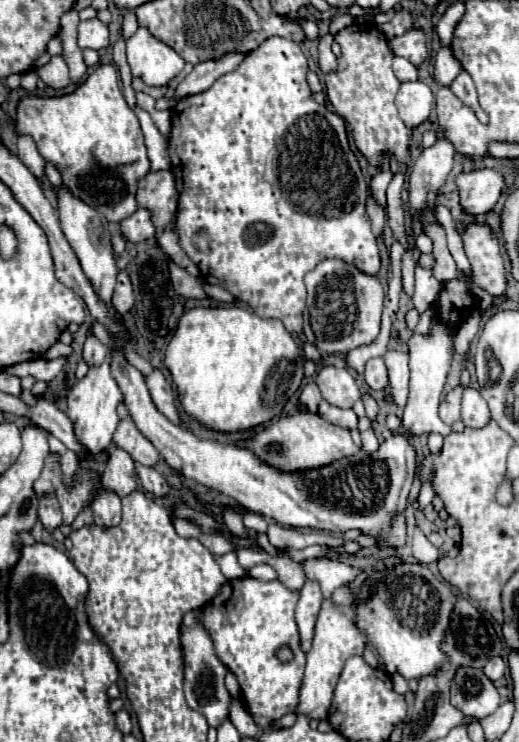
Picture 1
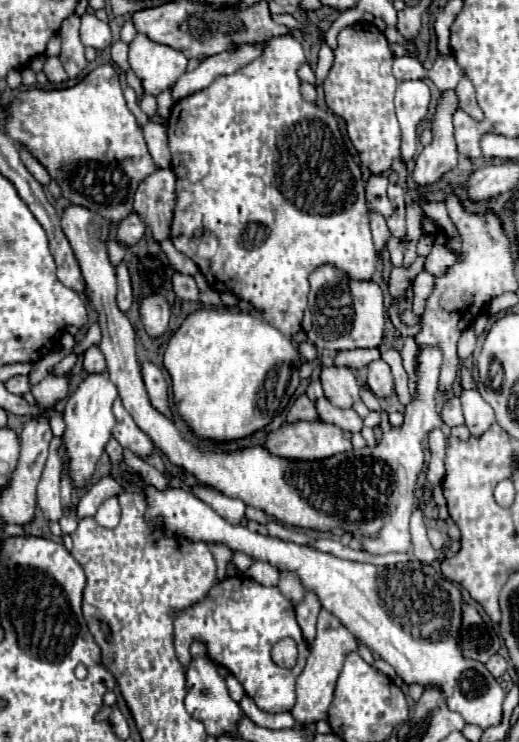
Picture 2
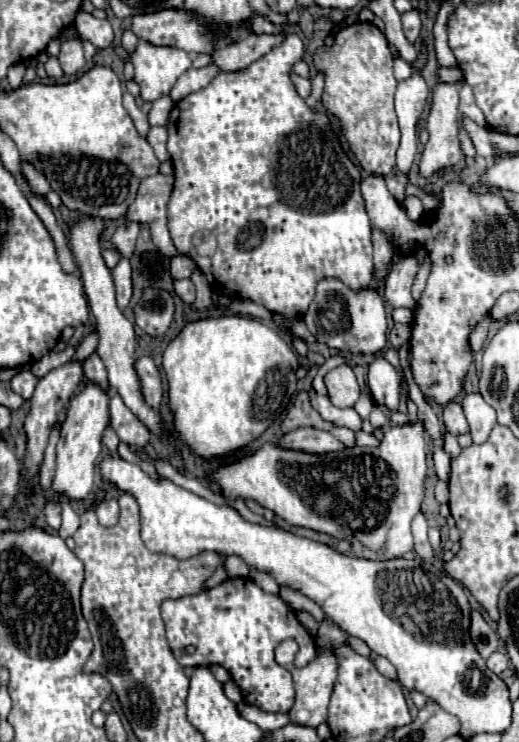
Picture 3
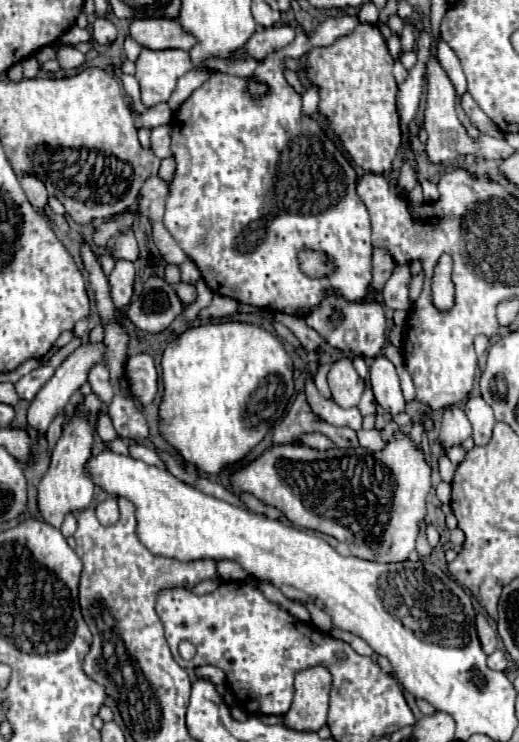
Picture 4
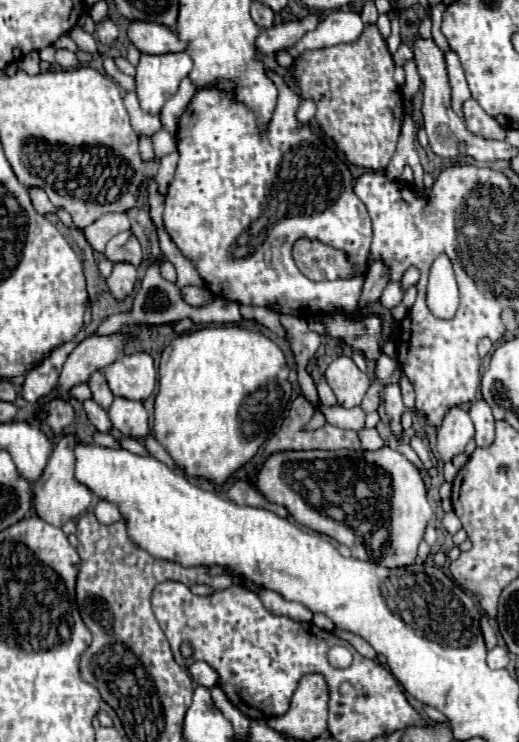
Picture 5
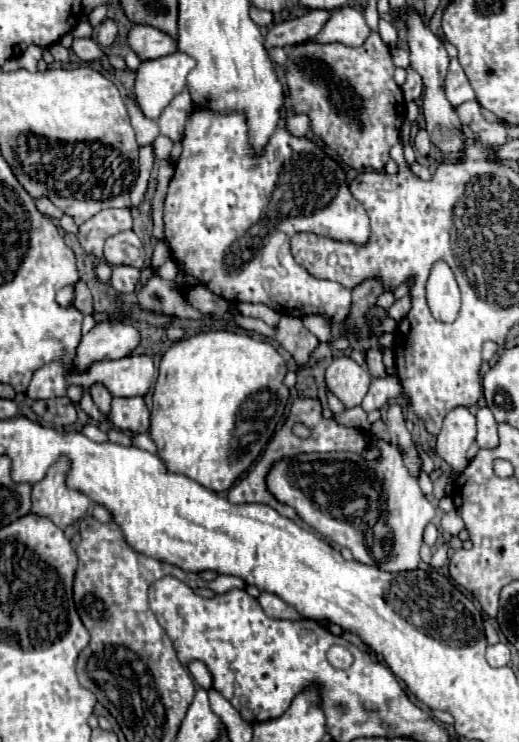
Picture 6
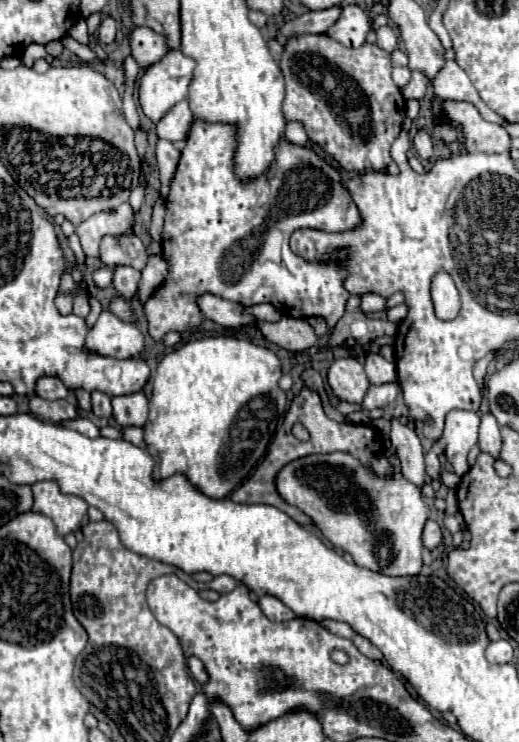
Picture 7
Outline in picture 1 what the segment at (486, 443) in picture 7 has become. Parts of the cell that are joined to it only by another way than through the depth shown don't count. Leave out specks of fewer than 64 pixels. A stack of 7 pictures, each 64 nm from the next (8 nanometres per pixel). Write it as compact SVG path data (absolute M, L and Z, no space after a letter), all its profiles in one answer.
M468 388L462 394L462 422L468 428L484 428L492 420L490 408L478 390Z

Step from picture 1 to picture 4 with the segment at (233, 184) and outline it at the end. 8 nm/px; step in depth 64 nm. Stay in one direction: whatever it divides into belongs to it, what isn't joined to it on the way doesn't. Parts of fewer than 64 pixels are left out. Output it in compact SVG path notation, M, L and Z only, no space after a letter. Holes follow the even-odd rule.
M350 14L330 16L320 26L316 26L316 30L300 32L292 44L284 46L282 50L272 52L272 56L266 56L266 60L262 64L258 64L258 68L250 76L250 78L266 82L270 86L270 92L266 96L258 98L258 100L252 100L250 94L246 92L246 84L248 84L250 78L238 78L238 76L222 74L222 72L214 72L210 76L210 80L206 80L196 92L192 92L192 96L174 114L174 120L172 120L172 152L174 152L174 158L178 162L178 166L176 166L176 174L174 174L174 194L172 194L172 184L170 184L170 192L168 192L168 200L166 200L164 226L170 230L172 238L178 242L178 246L196 262L204 282L208 284L208 288L214 294L234 298L234 300L238 300L242 304L252 304L256 308L268 308L270 306L270 310L274 310L274 312L284 312L284 314L292 314L292 316L304 316L312 308L316 308L316 304L320 304L320 300L324 300L326 290L336 290L340 296L344 296L344 300L360 302L360 300L366 298L368 284L372 280L372 274L370 274L370 270L372 270L370 216L368 216L368 210L366 210L364 202L358 198L358 194L354 194L354 188L356 188L354 168L348 164L344 154L334 146L334 142L324 136L322 126L316 120L312 120L308 116L302 116L302 110L300 110L302 108L302 98L286 82L284 72L282 72L286 58L302 58L306 54L306 50L314 48L314 44L334 44L334 40L352 34L358 24L360 24L358 16L350 16ZM300 250L322 250L322 252L326 252L334 262L334 274L330 274L326 278L308 278L306 274L302 274L300 268L298 268L298 258L296 258L296 252L300 252Z

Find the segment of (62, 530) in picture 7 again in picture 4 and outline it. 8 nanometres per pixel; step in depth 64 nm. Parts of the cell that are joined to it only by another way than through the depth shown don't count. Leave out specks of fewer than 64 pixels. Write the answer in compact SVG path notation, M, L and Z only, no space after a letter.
M88 394L84 398L84 404L78 408L76 416L70 420L70 424L64 426L64 432L58 440L58 444L52 450L50 468L44 474L42 482L38 484L38 510L44 522L52 524L54 528L60 528L64 522L64 516L70 512L78 512L90 506L94 484L90 482L84 464L92 456L92 430L96 428L96 416L102 412L104 404L94 396Z

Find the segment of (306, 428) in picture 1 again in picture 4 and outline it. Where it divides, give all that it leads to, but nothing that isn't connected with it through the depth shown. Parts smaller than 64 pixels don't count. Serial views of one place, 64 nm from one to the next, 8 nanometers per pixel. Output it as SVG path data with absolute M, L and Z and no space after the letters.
M306 434L302 436L302 444L304 446L310 446L310 448L316 448L316 450L326 450L326 448L332 448L334 444L322 436L322 434Z

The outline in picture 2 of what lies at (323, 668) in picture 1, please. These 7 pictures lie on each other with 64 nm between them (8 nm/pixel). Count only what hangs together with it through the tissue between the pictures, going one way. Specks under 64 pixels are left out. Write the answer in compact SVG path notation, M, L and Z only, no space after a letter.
M320 610L316 640L310 646L310 656L308 656L304 670L296 678L296 706L292 708L292 716L294 716L296 724L302 724L302 726L316 724L318 720L326 718L328 706L334 696L334 686L336 686L338 674L342 670L342 662L344 662L346 654L356 652L356 648L358 648L358 640L354 638L354 634L350 634L336 616L332 616L326 610Z

